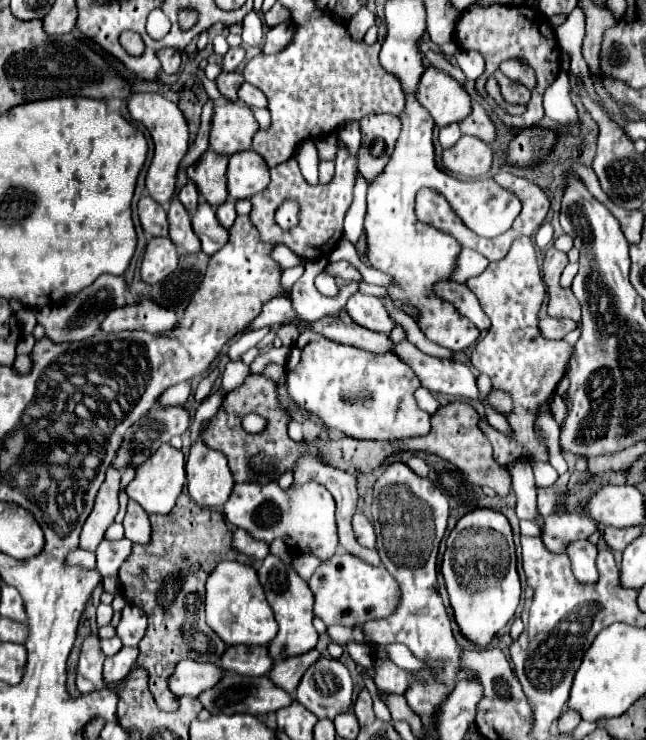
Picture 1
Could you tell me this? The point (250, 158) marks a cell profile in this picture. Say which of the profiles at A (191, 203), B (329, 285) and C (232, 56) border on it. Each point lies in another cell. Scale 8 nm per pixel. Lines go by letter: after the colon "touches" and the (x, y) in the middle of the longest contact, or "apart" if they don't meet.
A: apart
B: apart
C: apart

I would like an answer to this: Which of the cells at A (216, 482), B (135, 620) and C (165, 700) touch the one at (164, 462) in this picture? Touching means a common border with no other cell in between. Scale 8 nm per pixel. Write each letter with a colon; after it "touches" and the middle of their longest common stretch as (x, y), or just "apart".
A: touches (185, 472)
B: apart
C: touches (164, 513)

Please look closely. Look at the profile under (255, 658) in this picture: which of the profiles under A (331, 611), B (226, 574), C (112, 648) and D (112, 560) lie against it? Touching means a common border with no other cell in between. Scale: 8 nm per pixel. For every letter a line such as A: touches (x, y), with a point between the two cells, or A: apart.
A: apart
B: touches (247, 645)
C: apart
D: apart

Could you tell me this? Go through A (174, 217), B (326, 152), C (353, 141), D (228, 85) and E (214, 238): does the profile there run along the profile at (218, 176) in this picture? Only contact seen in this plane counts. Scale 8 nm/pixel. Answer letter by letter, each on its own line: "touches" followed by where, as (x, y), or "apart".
A: apart
B: apart
C: apart
D: apart
E: touches (208, 203)

